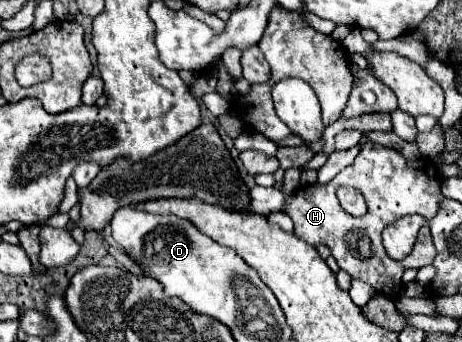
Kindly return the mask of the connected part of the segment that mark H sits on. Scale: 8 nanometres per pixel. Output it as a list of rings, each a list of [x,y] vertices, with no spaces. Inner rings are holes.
[[[365,143],[359,151],[359,155],[355,157],[355,161],[345,167],[329,185],[307,185],[307,187],[299,187],[295,193],[291,193],[285,201],[285,207],[283,211],[293,219],[293,225],[295,225],[295,235],[303,241],[307,241],[309,245],[327,245],[331,249],[331,255],[337,259],[339,267],[343,271],[347,271],[351,277],[357,277],[357,279],[363,279],[367,281],[369,285],[373,285],[379,293],[385,293],[385,295],[397,295],[401,293],[401,275],[405,269],[409,267],[417,267],[417,265],[431,265],[433,259],[435,259],[435,247],[433,247],[433,239],[431,239],[431,233],[429,233],[429,227],[421,227],[421,233],[415,241],[415,247],[413,251],[401,259],[401,261],[391,261],[381,245],[381,231],[393,223],[395,219],[399,219],[401,215],[407,215],[407,213],[419,213],[423,215],[425,219],[431,219],[437,209],[439,209],[439,203],[443,199],[441,195],[441,189],[439,189],[439,169],[435,167],[433,161],[425,159],[425,157],[419,157],[419,159],[405,159],[401,153],[389,149],[389,147],[381,147],[381,145],[375,145],[375,143]],[[343,185],[343,187],[353,187],[357,191],[363,193],[365,197],[365,203],[367,203],[367,213],[363,217],[353,217],[353,215],[347,215],[339,201],[337,201],[337,195],[335,195],[335,189]]]

